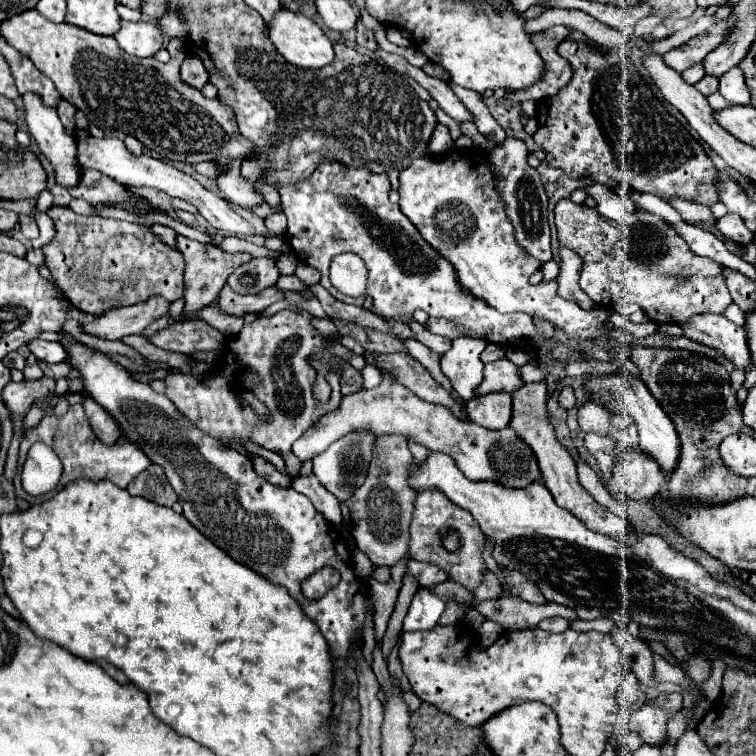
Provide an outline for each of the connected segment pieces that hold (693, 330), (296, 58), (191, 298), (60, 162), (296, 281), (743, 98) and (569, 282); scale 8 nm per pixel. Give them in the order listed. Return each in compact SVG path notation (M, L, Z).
M698 314L692 316L688 322L682 322L680 328L690 340L720 350L728 360L734 362L736 368L746 370L746 366L750 364L750 354L746 348L746 330L736 326L728 318L720 314Z
M280 10L278 16L268 26L268 36L274 42L276 50L294 66L308 68L308 70L318 70L318 68L324 68L326 64L330 64L334 60L334 44L322 32L322 28L314 20L306 18L304 14L290 12L290 10Z
M176 236L176 248L182 252L184 260L186 260L186 272L184 272L184 300L186 300L186 308L184 312L190 314L190 318L194 318L194 312L198 312L204 306L210 306L212 302L216 302L222 286L226 284L228 276L242 264L246 264L248 260L252 260L250 254L228 254L222 252L218 246L214 244L202 244L184 236Z
M26 92L22 96L22 102L24 102L24 112L26 112L26 124L28 124L28 130L30 130L30 136L32 140L38 144L40 152L48 156L48 160L52 162L54 170L56 170L56 180L58 184L62 186L70 186L70 184L76 184L78 182L78 162L74 160L76 156L76 148L74 148L74 138L70 134L64 132L64 126L58 118L58 112L56 108L52 106L46 106L42 96L36 94L36 92Z
M290 274L290 276L280 276L276 286L282 288L282 290L304 290L304 288L308 288L308 286L306 286L298 276L294 276L294 274Z
M732 68L720 78L718 92L732 104L750 104L750 92L744 84L744 76L740 68Z
M560 248L560 258L562 258L562 264L560 264L560 274L558 274L558 294L562 298L578 304L584 310L592 310L596 304L578 286L580 268L582 268L580 256L574 256L574 252L570 252L568 248Z

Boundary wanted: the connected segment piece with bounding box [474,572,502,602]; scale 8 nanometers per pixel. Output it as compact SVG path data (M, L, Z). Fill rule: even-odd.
M492 572L486 574L486 580L482 582L482 588L478 588L478 592L474 592L474 600L490 600L490 598L498 598L500 596L500 582L496 580L496 576Z

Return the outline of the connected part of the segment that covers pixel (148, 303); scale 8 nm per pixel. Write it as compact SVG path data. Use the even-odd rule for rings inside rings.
M150 296L144 302L132 306L120 306L118 310L108 310L100 320L94 324L82 326L88 334L106 338L106 340L120 340L128 334L142 334L152 322L166 316L170 310L170 302L162 296Z

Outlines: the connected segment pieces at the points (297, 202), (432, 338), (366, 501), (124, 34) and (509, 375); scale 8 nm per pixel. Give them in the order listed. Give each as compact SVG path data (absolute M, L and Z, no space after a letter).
M322 160L318 164L316 172L312 172L312 176L306 178L306 182L296 184L294 188L282 188L280 190L282 212L288 218L286 240L288 240L290 248L294 250L294 254L304 264L320 270L320 274L322 274L320 282L334 298L348 302L348 304L354 304L354 306L360 306L360 308L364 306L364 298L344 296L328 280L330 260L336 254L354 252L368 266L368 290L366 290L366 294L372 298L370 310L374 314L382 316L382 318L394 318L402 324L408 324L416 310L424 310L430 318L446 318L446 320L454 322L456 326L462 326L476 336L484 336L488 342L494 342L494 344L548 348L550 356L558 362L578 362L578 360L596 362L594 358L578 358L576 350L570 344L562 344L558 338L546 338L534 326L532 316L528 316L524 312L500 314L496 308L492 308L484 300L476 298L466 288L462 288L462 284L458 282L456 268L438 250L434 250L430 244L426 244L426 240L422 238L418 228L410 220L406 220L406 216L402 214L398 204L392 204L388 200L388 192L390 192L390 182L388 182L386 174L374 174L374 172L368 172L368 168L352 168L352 166L346 166L346 164L340 164L340 162L334 162L334 160Z
M418 332L418 334L414 334L414 338L420 340L422 344L426 344L426 346L428 346L430 350L434 350L436 354L440 354L440 352L444 352L444 350L450 350L450 346L452 346L452 342L450 342L448 338L436 336L436 334L430 334L430 332Z
M382 436L376 440L376 444L382 448L378 456L372 458L370 468L368 468L368 478L366 482L346 500L340 502L342 508L342 518L346 528L352 532L358 548L368 554L368 558L376 566L394 566L408 554L408 544L410 544L410 520L414 512L414 502L416 502L416 492L408 488L408 466L412 460L408 440L402 436Z
M120 22L120 30L114 34L116 42L122 46L124 52L132 56L152 56L162 46L162 32L152 22Z
M508 358L490 362L484 366L484 380L476 388L476 396L490 394L490 392L514 392L522 386L522 380L518 376L518 366L512 364Z

